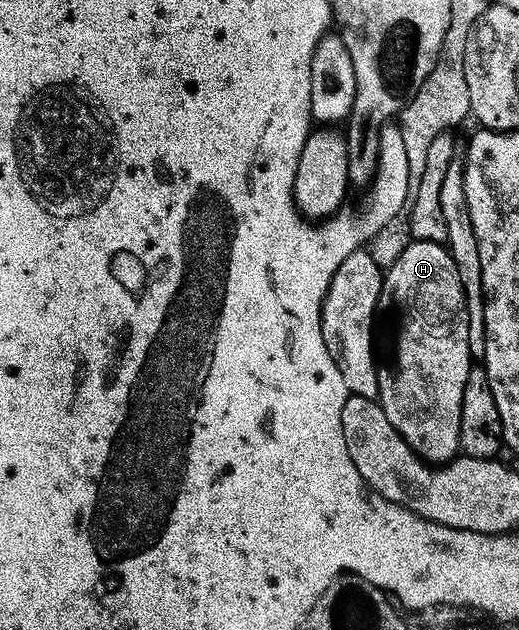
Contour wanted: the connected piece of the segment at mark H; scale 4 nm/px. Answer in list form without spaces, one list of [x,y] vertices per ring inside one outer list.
[[[412,240],[399,253],[399,258],[385,273],[385,289],[403,305],[403,326],[399,329],[399,342],[395,345],[395,370],[391,377],[380,376],[378,403],[385,411],[385,419],[409,443],[418,457],[435,467],[442,467],[455,460],[460,452],[461,415],[466,379],[473,366],[471,360],[471,324],[473,318],[467,308],[461,275],[453,263],[451,250],[437,241]]]

